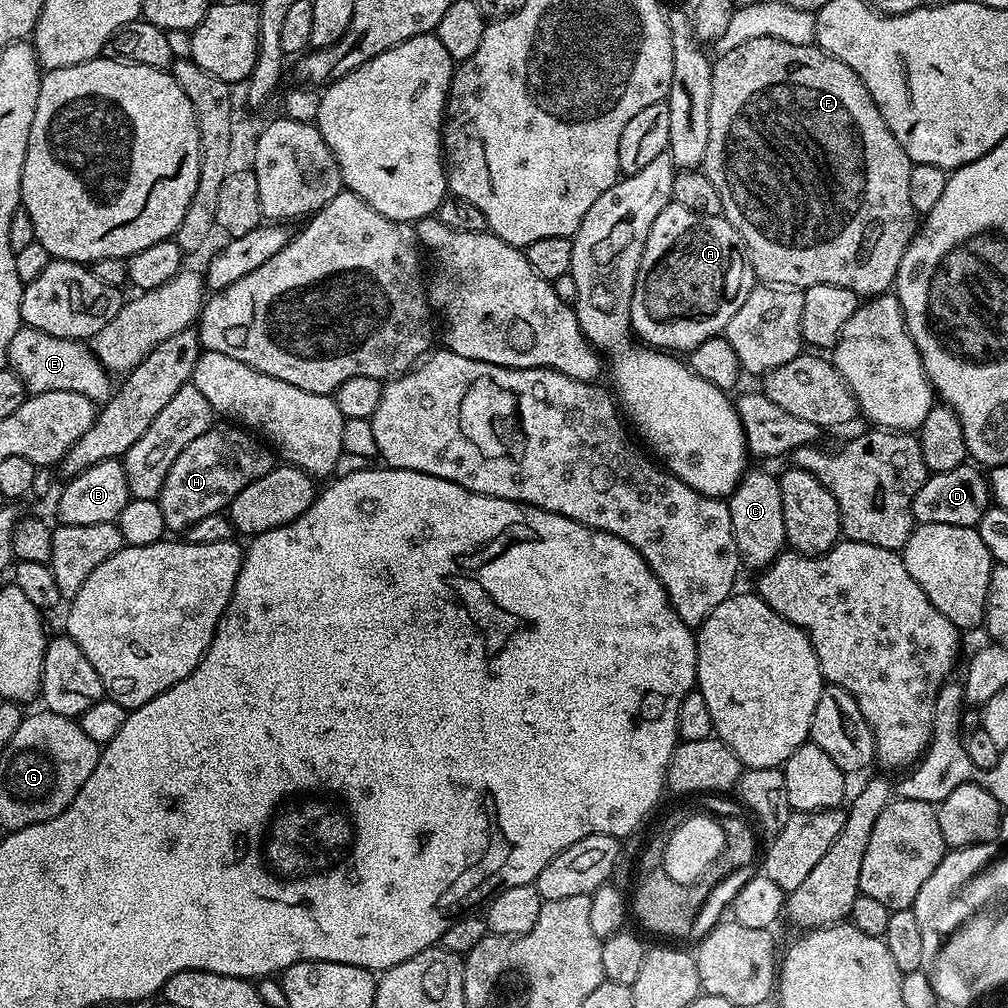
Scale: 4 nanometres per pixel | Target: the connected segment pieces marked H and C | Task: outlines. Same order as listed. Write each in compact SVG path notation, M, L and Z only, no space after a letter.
M228 427L232 428L208 428L198 434L198 438L194 438L194 442L178 454L178 458L174 458L174 466L170 466L170 474L166 474L166 482L162 482L158 497L169 533L187 533L194 522L210 518L210 514L215 512L224 512L232 500L250 486L250 482L270 474L274 467L274 452L267 443L261 442L243 427Z
M745 471L736 489L727 497L730 526L734 534L740 563L745 569L763 570L775 556L785 551L786 526L782 518L782 490L779 479L768 472Z

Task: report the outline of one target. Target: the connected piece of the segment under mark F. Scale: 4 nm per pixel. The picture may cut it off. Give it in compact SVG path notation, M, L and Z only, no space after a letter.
M750 38L750 42L742 42L742 46L734 46L734 50L719 53L715 57L712 65L712 93L710 94L710 142L706 142L706 158L702 170L710 178L710 182L714 182L714 187L717 188L718 194L722 198L724 219L728 220L730 226L734 226L734 230L738 230L738 234L744 239L744 246L748 250L748 258L752 261L752 271L755 272L757 281L801 290L815 284L846 286L846 290L854 290L861 298L885 295L895 285L898 266L902 262L902 254L906 254L908 243L918 231L918 214L910 202L910 170L912 165L911 158L906 154L906 150L902 150L898 138L894 138L894 134L890 134L890 126L886 126L874 98L870 98L870 90L866 90L862 78L858 78L858 74L854 74L854 70L850 70L850 66L846 66L846 62L826 54L821 48L817 48L815 43L794 46L790 42L782 42L778 38Z

